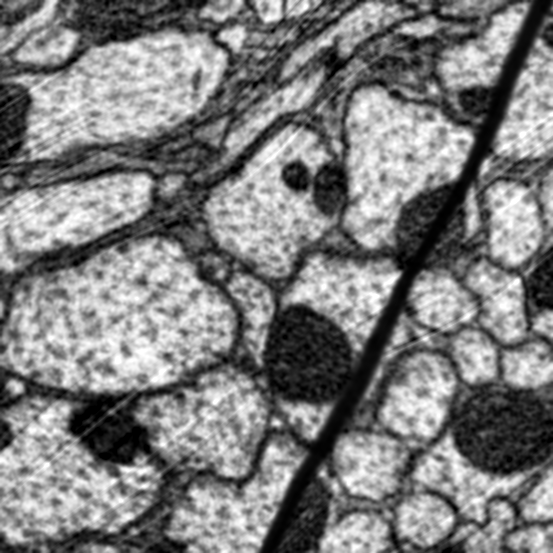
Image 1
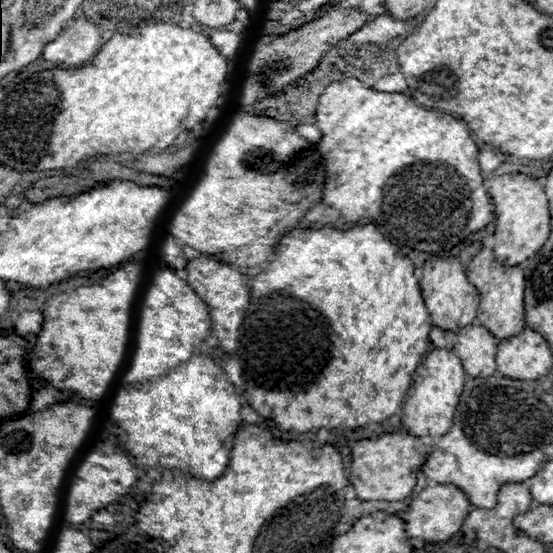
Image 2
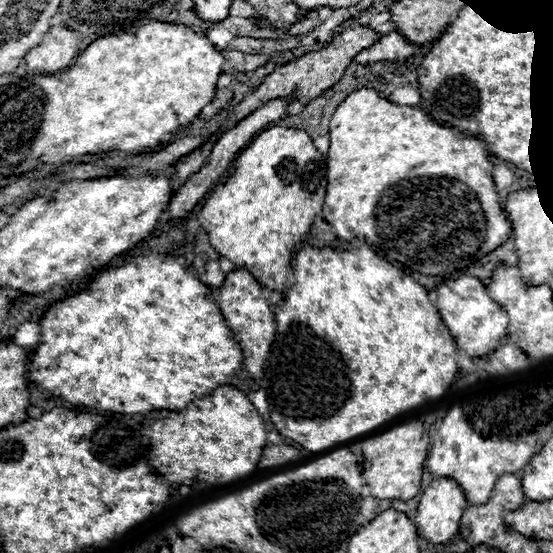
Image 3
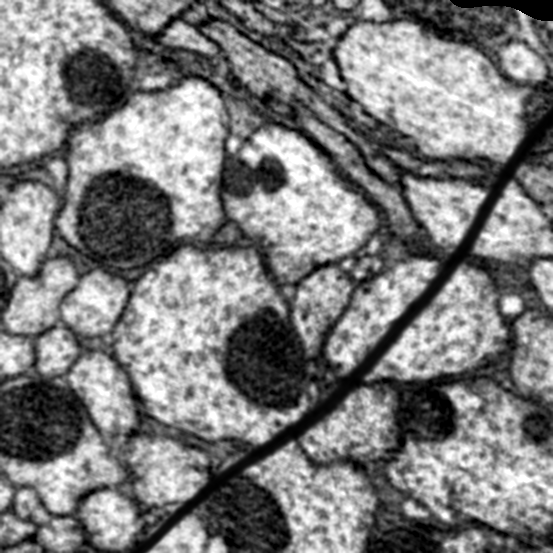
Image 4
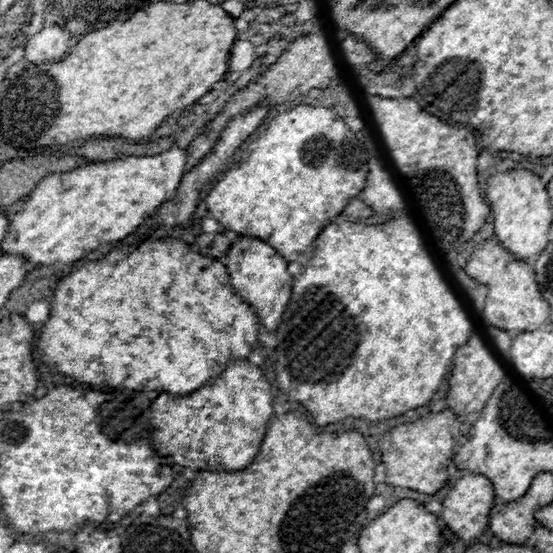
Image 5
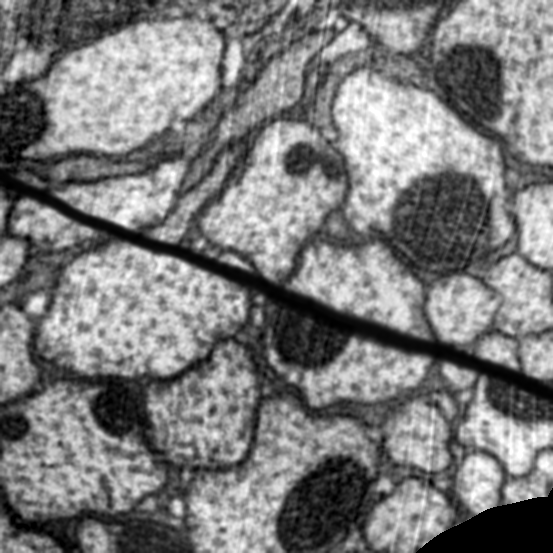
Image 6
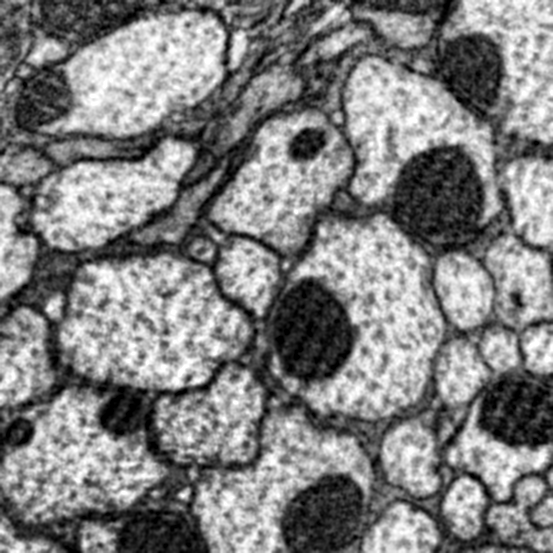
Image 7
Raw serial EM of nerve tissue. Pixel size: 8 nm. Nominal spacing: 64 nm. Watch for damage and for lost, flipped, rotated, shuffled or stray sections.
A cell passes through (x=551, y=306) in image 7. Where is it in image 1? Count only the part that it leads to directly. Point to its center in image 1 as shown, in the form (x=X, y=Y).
(x=502, y=296)

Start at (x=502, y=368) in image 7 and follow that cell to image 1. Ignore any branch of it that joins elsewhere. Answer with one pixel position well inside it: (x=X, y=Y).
(x=475, y=353)

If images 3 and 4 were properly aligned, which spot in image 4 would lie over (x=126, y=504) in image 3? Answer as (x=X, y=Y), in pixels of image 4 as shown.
(x=431, y=482)

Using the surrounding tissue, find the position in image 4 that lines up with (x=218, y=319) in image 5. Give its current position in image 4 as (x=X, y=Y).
(x=359, y=339)

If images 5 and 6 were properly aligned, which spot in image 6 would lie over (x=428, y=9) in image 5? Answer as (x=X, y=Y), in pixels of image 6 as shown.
(x=439, y=0)

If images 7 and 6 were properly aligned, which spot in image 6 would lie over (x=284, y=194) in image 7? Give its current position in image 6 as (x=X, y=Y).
(x=280, y=209)

